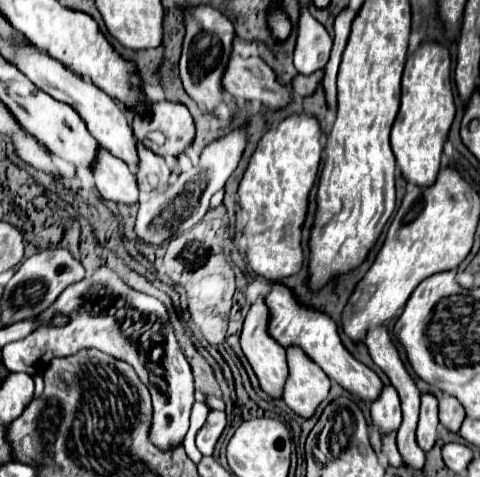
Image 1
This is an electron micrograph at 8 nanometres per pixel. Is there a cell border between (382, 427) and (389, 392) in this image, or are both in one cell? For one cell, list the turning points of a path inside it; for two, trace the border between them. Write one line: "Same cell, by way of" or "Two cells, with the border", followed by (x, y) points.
Same cell, by way of (387, 422)

